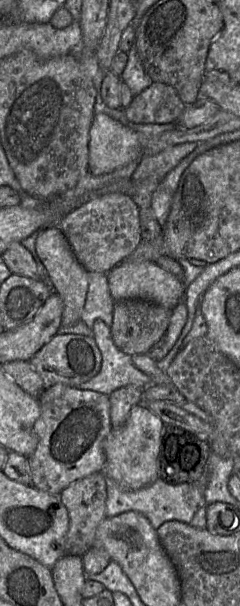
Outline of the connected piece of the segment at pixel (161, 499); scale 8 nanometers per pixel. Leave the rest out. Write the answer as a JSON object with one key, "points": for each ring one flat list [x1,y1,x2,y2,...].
{"points":[[106,477,107,499,106,499,106,516,113,517,124,512,135,511,142,513,151,523,152,527,157,530,164,522,181,521,190,523,193,516,199,509,192,498,193,485,190,483,169,483,163,478,158,477,153,484,138,490,126,490,114,482,111,478]]}

